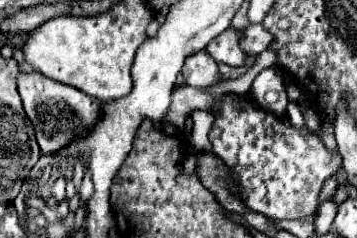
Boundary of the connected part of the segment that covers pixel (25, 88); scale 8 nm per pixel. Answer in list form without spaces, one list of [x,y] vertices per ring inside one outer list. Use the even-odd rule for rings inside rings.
[[[20,71],[16,83],[18,83],[18,93],[22,97],[22,103],[24,103],[24,111],[34,125],[36,139],[38,139],[42,153],[54,153],[54,151],[62,149],[74,137],[84,135],[100,119],[100,101],[98,99],[84,95],[82,91],[78,91],[70,85],[52,81],[38,71],[34,71],[34,73]]]

